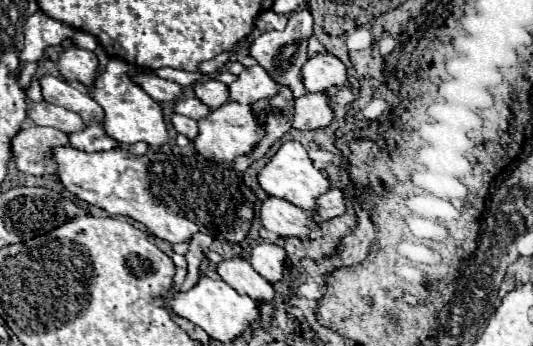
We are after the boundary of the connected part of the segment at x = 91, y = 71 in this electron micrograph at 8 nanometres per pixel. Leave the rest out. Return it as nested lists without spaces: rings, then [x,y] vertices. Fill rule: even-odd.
[[[68,37],[60,43],[62,53],[58,53],[56,65],[58,71],[62,73],[64,79],[68,81],[80,81],[86,87],[94,83],[96,75],[98,75],[98,59],[92,51],[88,49],[80,49],[74,45],[74,41]]]

